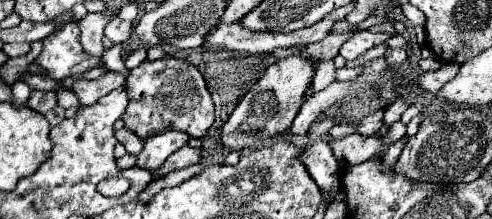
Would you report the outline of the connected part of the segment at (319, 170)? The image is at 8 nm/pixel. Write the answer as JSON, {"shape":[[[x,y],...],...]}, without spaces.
{"shape":[[[332,118],[314,122],[310,128],[312,144],[298,156],[328,200],[334,200],[334,196],[340,192],[340,164],[334,158],[328,142],[322,142],[322,136],[328,134],[326,128],[330,130],[332,126],[334,126]]]}

